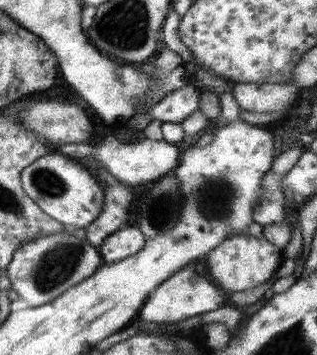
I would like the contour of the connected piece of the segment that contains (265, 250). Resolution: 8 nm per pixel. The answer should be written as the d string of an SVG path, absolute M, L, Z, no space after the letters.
M244 233L226 238L204 259L206 259L205 265L208 274L218 281L220 287L227 294L256 288L256 286L265 283L270 280L285 260L282 251L272 245L265 237L259 239Z

